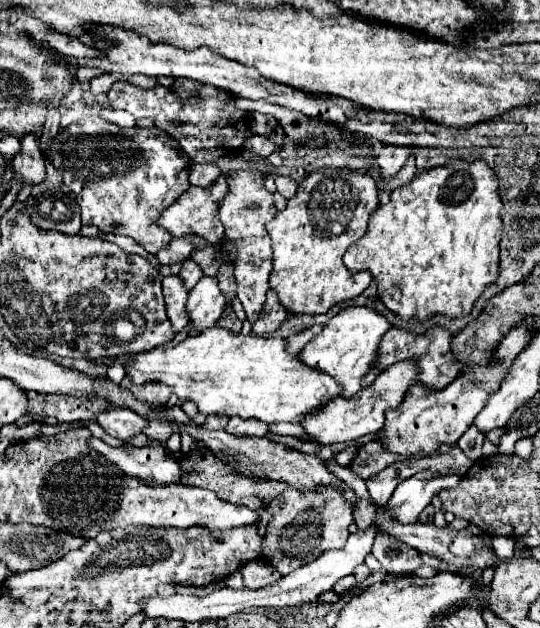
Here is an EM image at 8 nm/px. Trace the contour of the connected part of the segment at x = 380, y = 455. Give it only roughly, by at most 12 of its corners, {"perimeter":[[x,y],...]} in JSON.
{"perimeter":[[378,441],[362,445],[350,469],[364,481],[386,467],[418,459],[388,451]]}

